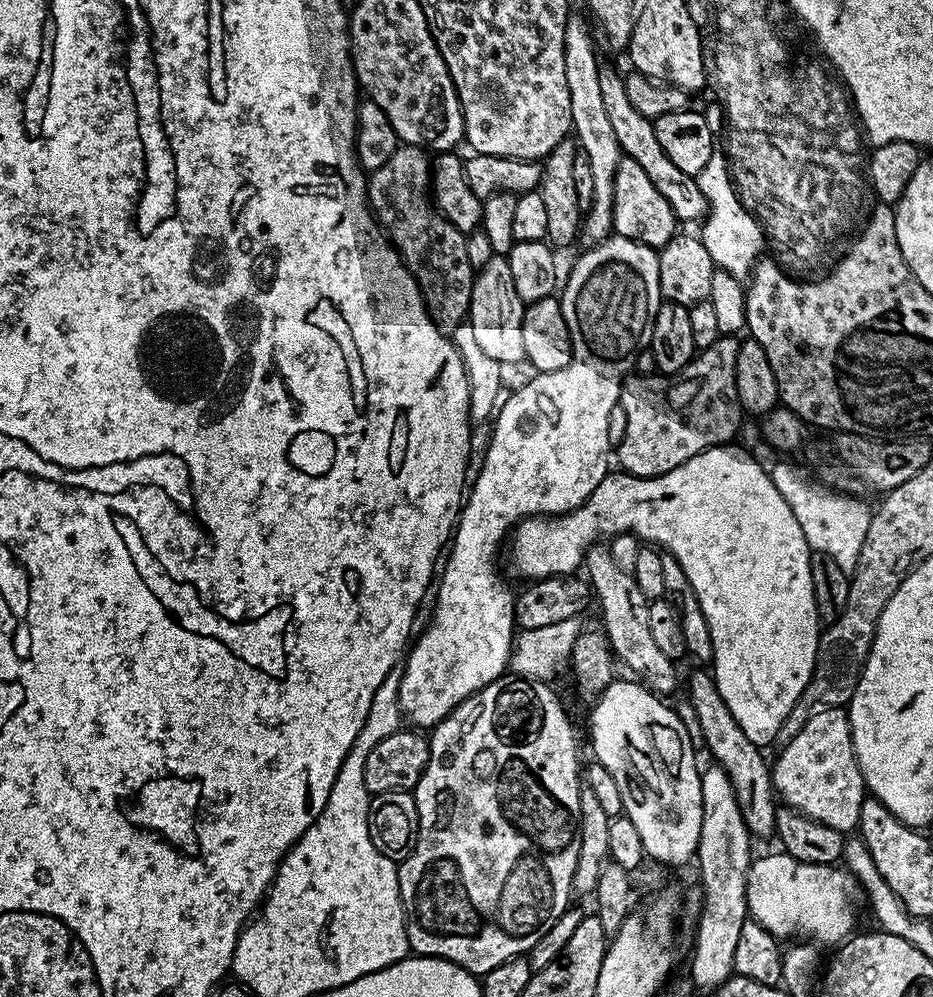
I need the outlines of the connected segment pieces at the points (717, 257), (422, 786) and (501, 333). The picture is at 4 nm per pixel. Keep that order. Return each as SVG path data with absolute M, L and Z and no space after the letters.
M711 167L701 170L699 176L696 177L698 186L702 190L702 194L706 194L706 202L710 215L703 221L702 239L706 250L710 250L710 258L716 263L717 269L728 274L734 274L734 278L738 278L742 282L747 281L751 277L752 269L756 266L756 261L761 259L762 253L766 248L766 237L761 229L760 221L756 219L753 213L749 212L744 206L743 199L738 195L738 189L729 173L712 172Z
M501 678L490 682L480 692L466 698L445 718L431 729L428 745L430 758L422 778L416 783L414 795L418 810L418 834L416 845L406 859L399 861L398 882L400 897L404 903L404 914L408 925L408 947L418 956L437 956L448 960L459 968L465 968L477 978L482 978L494 966L502 966L515 956L523 956L531 950L534 942L562 918L573 899L572 879L574 866L578 866L578 846L580 845L580 786L582 764L576 753L576 732L572 720L564 709L562 701L556 697L551 683L543 680L523 678Z
M492 256L490 262L475 273L472 281L472 301L468 307L467 323L474 326L474 335L481 350L490 354L490 358L494 358L501 366L524 360L522 318L525 307L524 300L518 298L518 289L514 287L507 256Z

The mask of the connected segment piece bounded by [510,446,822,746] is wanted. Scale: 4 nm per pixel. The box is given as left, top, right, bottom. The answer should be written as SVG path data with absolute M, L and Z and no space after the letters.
M732 447L707 448L705 452L694 454L694 458L682 462L682 466L674 466L674 470L661 476L631 476L623 470L609 471L608 475L602 478L602 482L594 486L594 494L590 494L588 501L575 508L573 512L566 512L562 516L530 516L527 520L520 521L510 536L512 568L518 575L528 576L529 581L544 580L547 576L567 576L575 573L579 564L581 567L585 563L588 549L592 545L623 532L633 532L640 537L641 541L666 550L667 555L673 556L682 566L682 570L686 570L686 578L690 578L690 586L694 586L694 594L698 594L702 614L706 614L706 626L710 626L710 638L714 642L710 671L713 678L716 679L718 694L722 694L722 699L726 702L730 714L734 714L734 722L742 726L746 738L750 738L750 742L755 744L767 746L768 743L776 740L782 722L786 722L786 714L790 714L794 702L798 702L802 690L806 690L810 682L816 665L816 651L820 641L822 623L818 610L815 608L815 594L811 584L811 551L806 542L806 534L802 534L802 526L798 526L798 518L794 518L794 510L790 510L790 506L786 506L786 498L778 494L769 469L763 468L750 453Z

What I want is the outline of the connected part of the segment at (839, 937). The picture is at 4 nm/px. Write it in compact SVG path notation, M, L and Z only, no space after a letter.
M783 850L775 851L769 856L757 855L748 868L746 878L747 915L778 938L800 936L796 938L803 938L805 941L815 942L817 945L832 944L831 946L839 945L849 939L854 932L852 927L856 924L856 899L859 896L861 899L862 896L855 876L840 866L802 862Z

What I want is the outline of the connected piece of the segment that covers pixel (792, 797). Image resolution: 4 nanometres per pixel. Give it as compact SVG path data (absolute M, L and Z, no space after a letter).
M824 708L815 712L810 722L779 750L780 757L771 765L772 786L779 799L801 816L808 816L839 832L851 833L851 828L853 831L860 823L866 789L854 754L847 711Z

